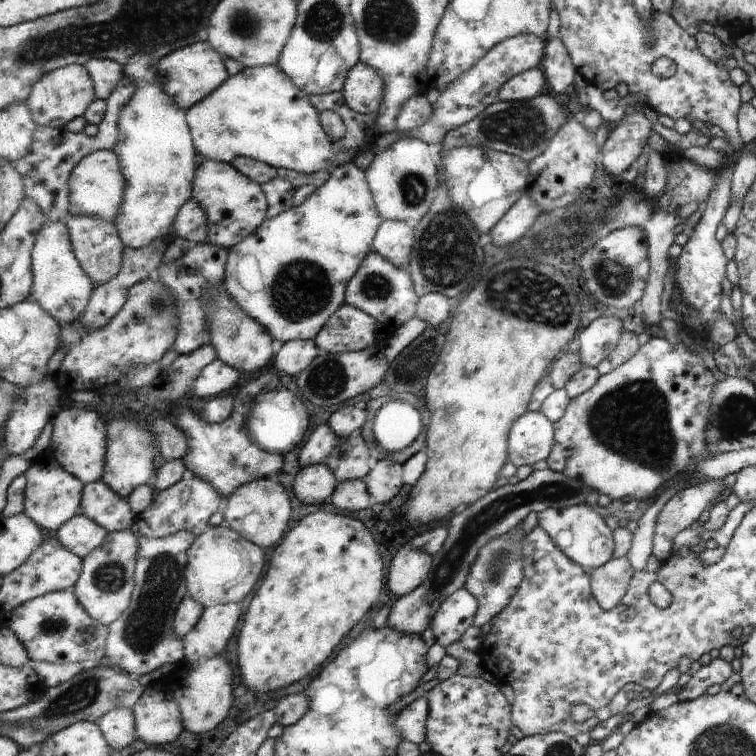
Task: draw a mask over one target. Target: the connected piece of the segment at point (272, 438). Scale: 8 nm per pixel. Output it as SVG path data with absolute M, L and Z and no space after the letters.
M265 392L261 396L255 398L255 406L251 410L251 420L247 422L249 432L251 432L251 440L253 444L261 446L263 450L271 452L271 454L289 454L289 450L293 450L297 444L305 442L305 432L307 432L307 422L309 422L309 410L303 408L303 402L299 402L297 394L291 392Z

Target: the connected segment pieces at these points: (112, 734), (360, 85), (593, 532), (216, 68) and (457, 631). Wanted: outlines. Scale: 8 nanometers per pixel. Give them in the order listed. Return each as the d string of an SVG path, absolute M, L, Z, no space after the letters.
M117 708L105 714L101 720L97 720L97 724L107 736L111 748L121 750L137 740L137 720L135 720L135 710L131 708Z
M361 60L351 70L343 96L351 110L365 116L377 116L387 96L387 80L375 66Z
M569 506L565 510L545 508L537 514L537 526L547 532L547 536L553 540L553 544L575 564L579 564L583 570L593 572L609 562L611 550L615 550L615 542L611 540L611 532L605 526L603 518L589 510L589 506Z
M199 42L175 50L163 60L159 60L159 80L165 84L165 90L179 102L179 106L185 108L185 112L207 96L211 96L213 92L217 92L229 78L231 76L225 68L225 58L209 42Z
M465 586L463 590L449 596L447 602L437 612L431 624L435 640L443 648L457 644L465 636L465 632L475 624L477 616L479 616L479 600Z

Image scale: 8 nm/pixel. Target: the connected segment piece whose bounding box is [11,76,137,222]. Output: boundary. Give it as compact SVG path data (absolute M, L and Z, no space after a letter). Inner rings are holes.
M129 76L119 80L117 88L105 100L107 102L107 114L105 114L103 122L99 124L99 130L93 138L85 136L83 132L73 134L65 128L37 126L31 152L27 156L23 156L23 160L11 162L19 170L19 174L23 176L23 182L27 188L27 198L31 198L43 210L47 222L61 222L61 220L67 220L71 216L71 174L83 162L83 158L91 156L93 152L99 152L99 150L113 150L117 146L119 118L121 118L123 108L127 108L127 104L131 102L131 98L137 90L135 86L137 84Z

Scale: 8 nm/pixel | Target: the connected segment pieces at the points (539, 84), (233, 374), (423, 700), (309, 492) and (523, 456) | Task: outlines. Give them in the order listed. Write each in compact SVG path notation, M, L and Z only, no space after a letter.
M537 68L521 72L519 76L507 80L501 86L497 100L499 102L527 102L527 100L541 94L541 90L545 86L545 80L547 78L543 78L543 74Z
M217 358L213 364L209 364L203 370L203 374L199 374L193 394L201 396L201 398L221 396L221 394L233 390L241 378L243 378L241 370L237 370L235 366L229 366Z
M431 690L421 694L421 698L417 698L401 712L397 726L401 728L405 742L413 742L413 744L427 742L429 716L431 716Z
M317 464L303 468L295 480L293 496L297 496L303 504L317 506L323 502L331 502L335 490L339 486L339 478L327 464Z
M527 412L515 428L511 428L511 460L515 468L531 466L537 460L547 460L555 444L553 422L543 412Z

